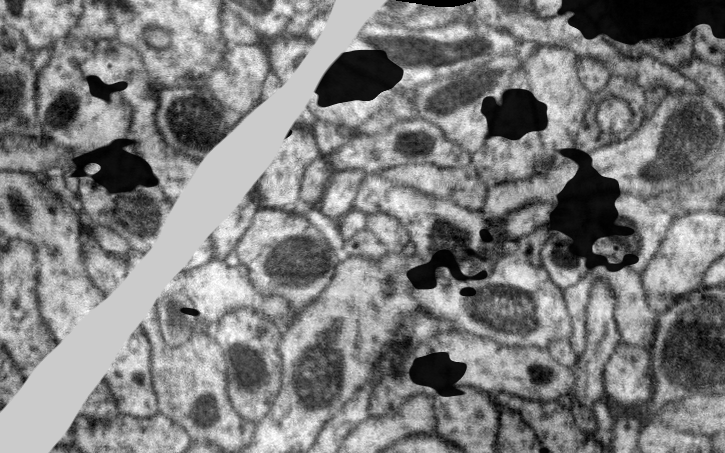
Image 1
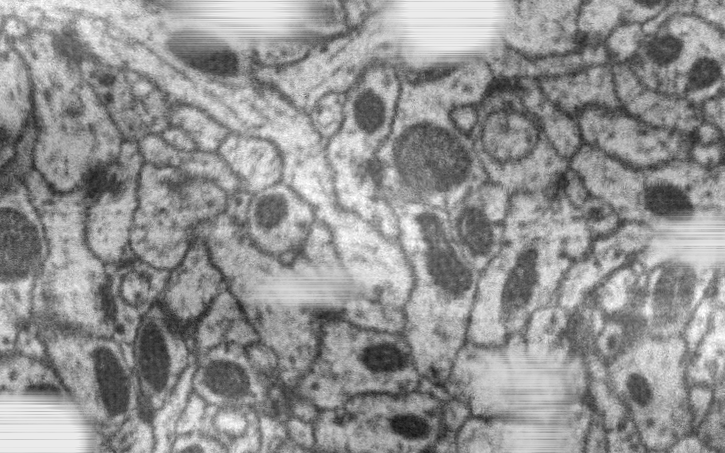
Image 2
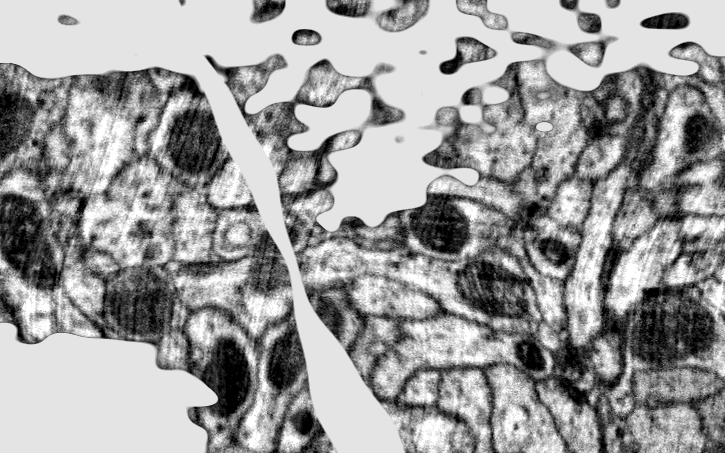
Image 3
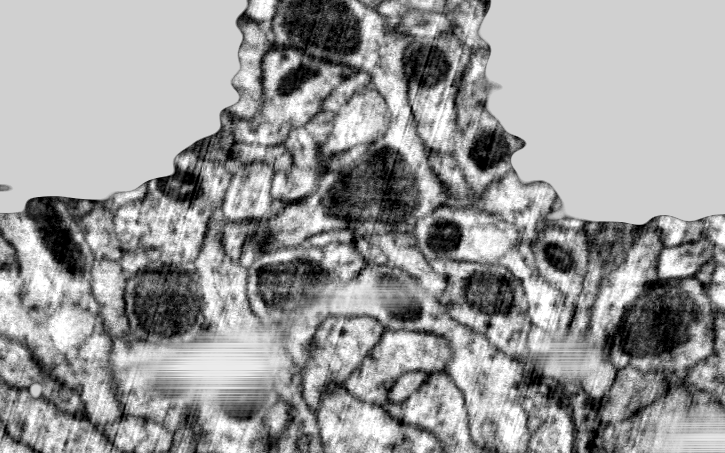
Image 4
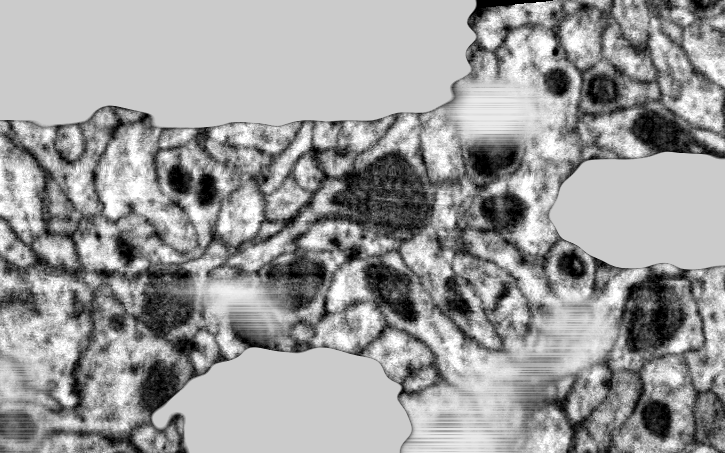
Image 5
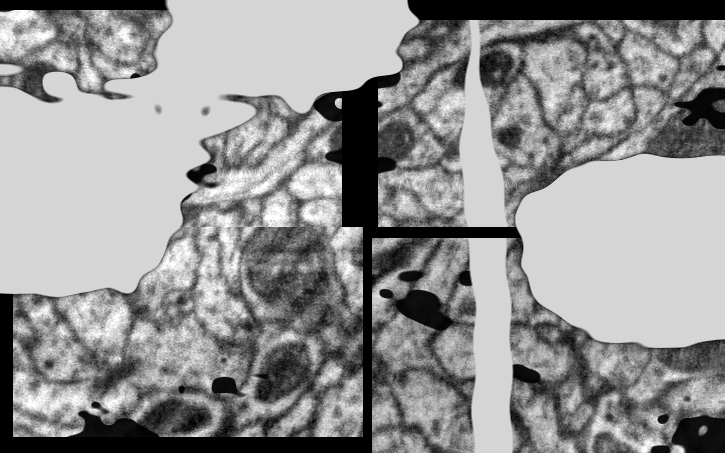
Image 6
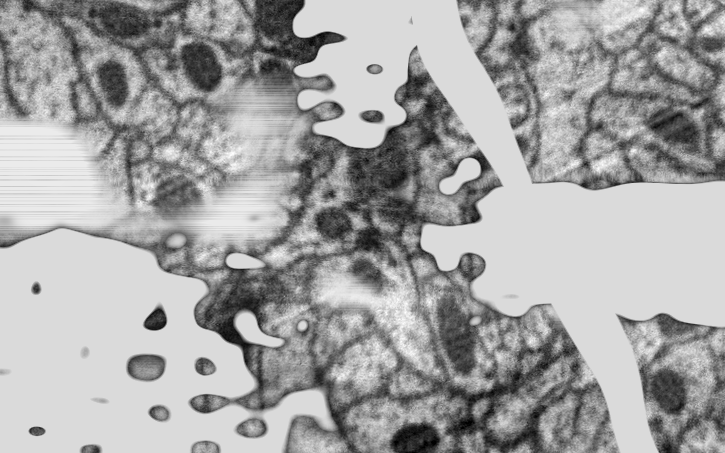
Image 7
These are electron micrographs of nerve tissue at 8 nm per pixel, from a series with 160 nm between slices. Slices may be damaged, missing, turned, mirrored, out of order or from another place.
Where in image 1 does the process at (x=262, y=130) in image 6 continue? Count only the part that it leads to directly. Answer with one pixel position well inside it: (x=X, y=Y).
(x=279, y=186)

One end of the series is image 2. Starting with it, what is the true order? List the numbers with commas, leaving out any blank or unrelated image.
2, 7, 5, 4, 3, 1, 6

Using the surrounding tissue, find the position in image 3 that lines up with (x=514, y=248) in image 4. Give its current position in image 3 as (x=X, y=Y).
(x=519, y=249)

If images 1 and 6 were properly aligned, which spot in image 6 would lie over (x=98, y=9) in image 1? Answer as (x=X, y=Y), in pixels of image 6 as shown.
(x=66, y=35)

